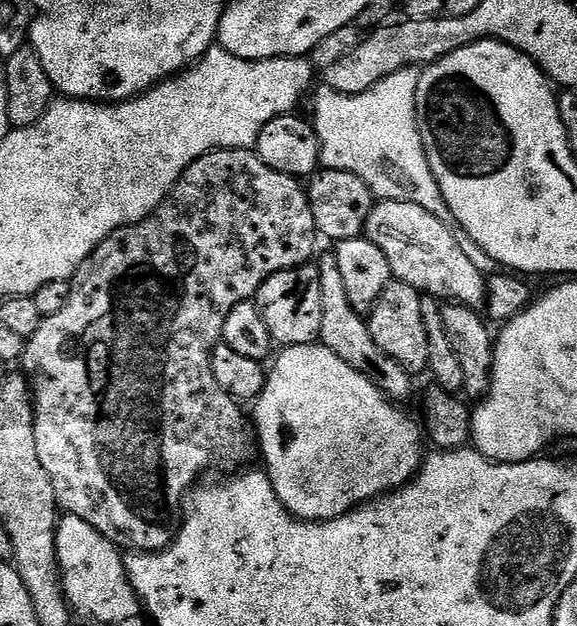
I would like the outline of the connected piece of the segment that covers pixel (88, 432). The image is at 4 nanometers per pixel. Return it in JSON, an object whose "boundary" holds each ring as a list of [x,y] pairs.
{"boundary":[[[214,150],[186,169],[184,176],[180,176],[174,185],[174,191],[143,222],[112,232],[112,236],[108,236],[94,249],[92,256],[84,260],[82,267],[69,281],[68,304],[64,304],[56,316],[42,319],[40,328],[36,328],[34,335],[26,339],[26,351],[20,363],[34,391],[36,456],[40,456],[44,472],[48,472],[48,480],[52,480],[59,511],[80,516],[80,520],[88,520],[96,532],[123,551],[165,550],[177,538],[184,521],[184,503],[192,487],[199,481],[197,478],[205,470],[219,466],[222,470],[230,470],[226,472],[238,472],[249,467],[254,457],[259,457],[256,427],[236,399],[224,392],[220,384],[216,384],[216,376],[212,372],[212,355],[222,342],[224,322],[236,304],[251,301],[268,276],[307,265],[315,257],[314,249],[318,242],[320,235],[312,216],[310,196],[307,187],[299,179],[268,168],[268,164],[264,164],[257,153],[250,150]]]}

